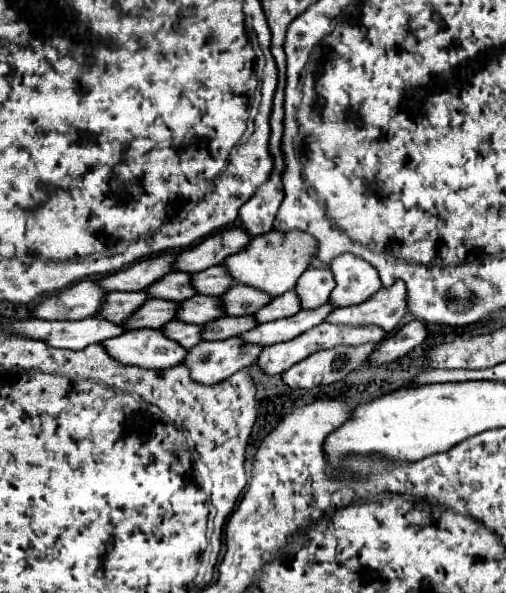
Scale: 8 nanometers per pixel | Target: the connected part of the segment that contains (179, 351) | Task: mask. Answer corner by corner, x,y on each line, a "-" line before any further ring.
127,330
123,336
103,340
101,346
107,354
125,366
139,366
151,370
163,370
179,364
187,350
169,340
161,330

